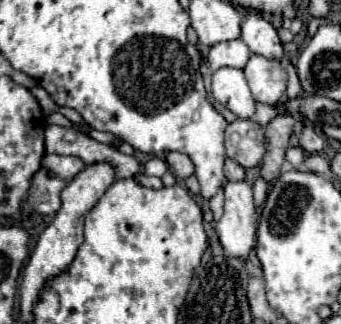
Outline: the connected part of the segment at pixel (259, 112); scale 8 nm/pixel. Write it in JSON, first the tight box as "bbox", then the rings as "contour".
{"bbox":[254,103,282,127],"contour":[[[258,103],[256,105],[256,115],[254,115],[254,123],[258,123],[260,127],[266,127],[278,113],[282,111],[282,107],[268,107]]]}

